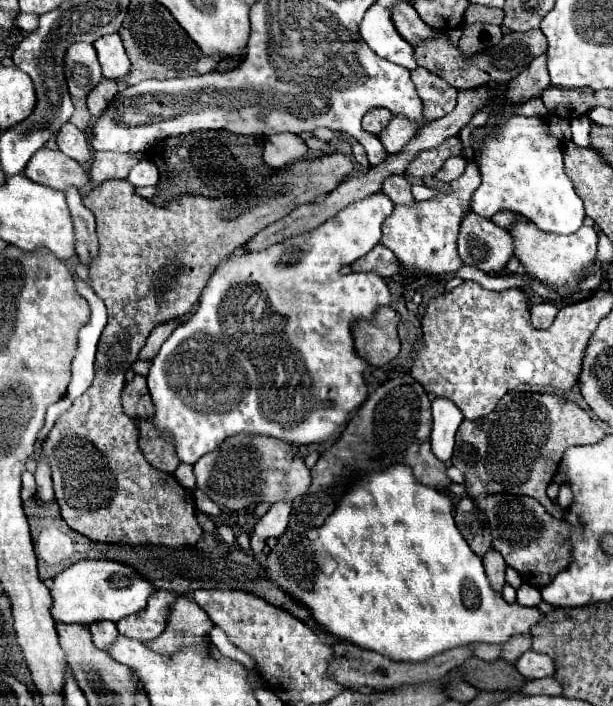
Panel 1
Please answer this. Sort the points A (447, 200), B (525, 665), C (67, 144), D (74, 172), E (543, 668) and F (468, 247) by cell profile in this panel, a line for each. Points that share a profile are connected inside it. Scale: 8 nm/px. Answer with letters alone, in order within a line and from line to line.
A
B E
C
D
F

